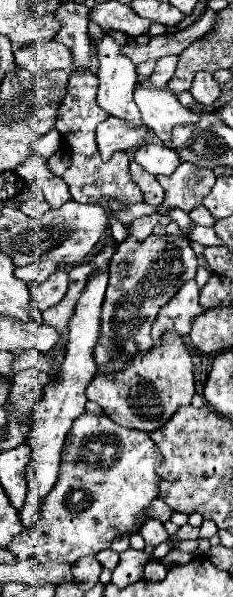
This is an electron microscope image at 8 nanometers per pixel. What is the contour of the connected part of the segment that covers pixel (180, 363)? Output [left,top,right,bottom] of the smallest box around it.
[87,332,195,432]

